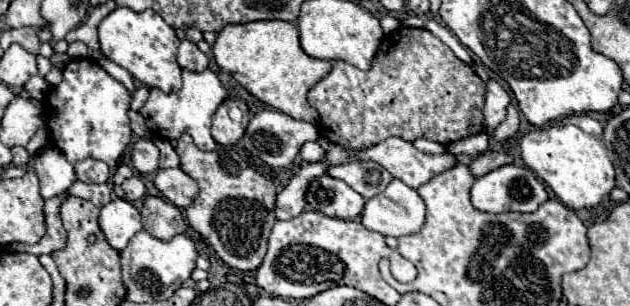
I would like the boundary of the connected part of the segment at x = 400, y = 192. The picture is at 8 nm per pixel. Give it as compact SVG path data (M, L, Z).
M396 178L388 184L388 188L384 192L370 198L364 206L364 212L362 212L362 224L368 230L378 232L382 236L394 236L394 238L418 232L424 224L424 218L426 218L424 200L418 196L418 192L414 188L406 186L404 182L400 182Z

